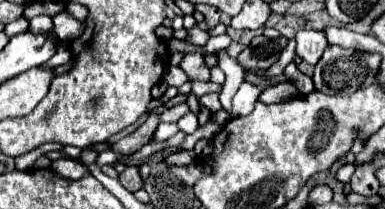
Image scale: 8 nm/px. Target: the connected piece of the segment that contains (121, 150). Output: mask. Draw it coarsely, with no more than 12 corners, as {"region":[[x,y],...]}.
{"region":[[150,114],[136,132],[118,140],[112,150],[134,154],[150,142],[158,114]]}

